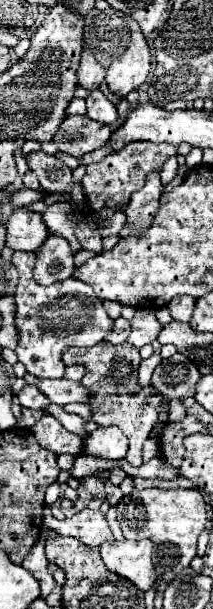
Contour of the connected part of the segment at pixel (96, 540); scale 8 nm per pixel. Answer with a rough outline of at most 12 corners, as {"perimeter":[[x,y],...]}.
{"perimeter":[[46,509],[44,523],[62,537],[88,547],[112,539],[104,513],[84,509],[56,521]]}

